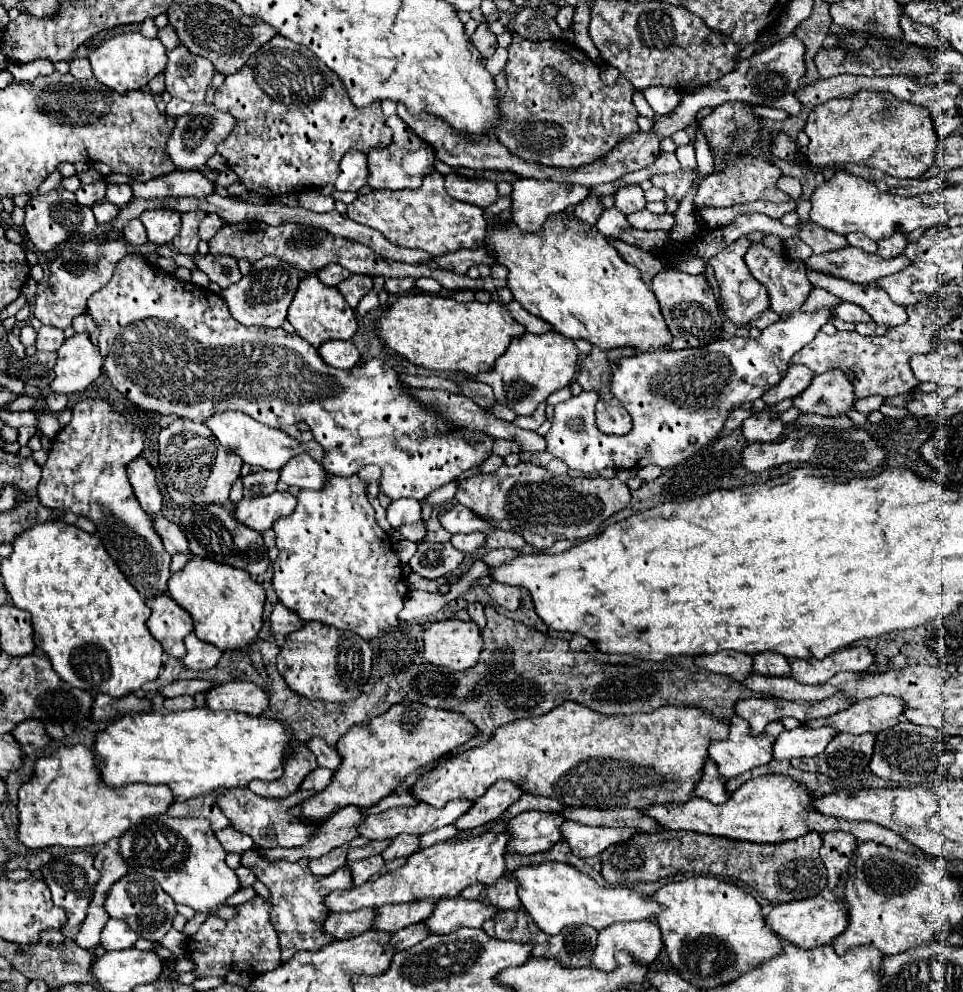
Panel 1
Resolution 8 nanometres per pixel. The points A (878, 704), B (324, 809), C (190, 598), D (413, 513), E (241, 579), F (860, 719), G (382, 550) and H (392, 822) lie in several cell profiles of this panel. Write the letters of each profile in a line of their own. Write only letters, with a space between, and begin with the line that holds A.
A F
B
C E
D
G
H

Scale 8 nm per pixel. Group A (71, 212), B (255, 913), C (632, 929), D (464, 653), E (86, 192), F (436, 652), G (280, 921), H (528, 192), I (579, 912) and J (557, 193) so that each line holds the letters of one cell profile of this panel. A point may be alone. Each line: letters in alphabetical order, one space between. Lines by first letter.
A
B
C
D F
E
G
H J
I

